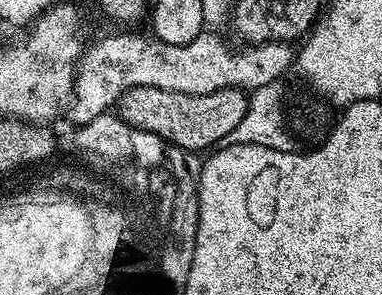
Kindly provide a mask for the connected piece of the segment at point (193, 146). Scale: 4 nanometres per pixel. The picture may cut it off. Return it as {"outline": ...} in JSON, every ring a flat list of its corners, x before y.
{"outline":[[133,88,124,93,122,99,117,102,116,114,123,122,129,124,131,129,150,131,167,145,185,148,188,152,198,154,201,153,201,148,213,149,230,137,232,130,236,130,236,126,243,121,249,105,247,93,241,88,225,88,212,94,180,94,159,88]]}

